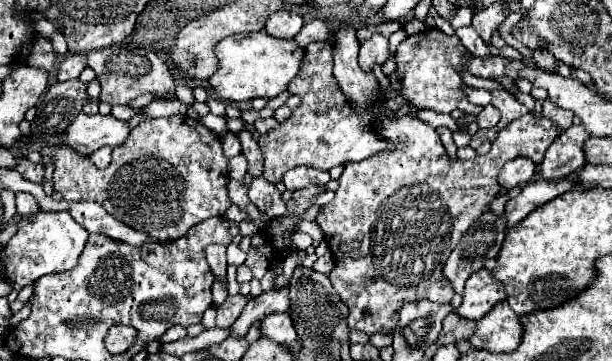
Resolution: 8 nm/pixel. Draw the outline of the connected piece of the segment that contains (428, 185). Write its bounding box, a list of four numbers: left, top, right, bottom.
[316,25,562,333]

